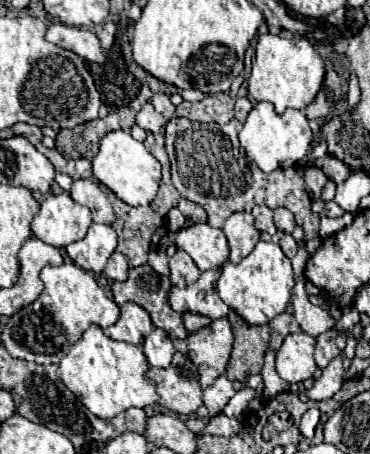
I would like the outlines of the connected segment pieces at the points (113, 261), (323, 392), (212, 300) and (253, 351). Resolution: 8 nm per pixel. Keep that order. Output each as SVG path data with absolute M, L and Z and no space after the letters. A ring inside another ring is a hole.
M114 252L104 268L104 274L112 280L126 280L128 278L128 260L124 254Z
M338 356L322 370L322 376L314 382L314 386L306 394L310 400L328 400L342 388L342 382L344 382L344 368L342 368L342 356Z
M208 270L208 272L202 272L200 278L186 288L178 288L172 284L168 292L168 302L172 310L180 314L184 312L202 314L202 316L208 316L210 320L224 318L230 312L230 308L220 300L216 292L216 280L218 280L218 272Z
M230 312L228 320L234 332L234 348L226 374L231 382L237 380L245 383L248 376L258 374L262 370L264 354L270 342L270 328L268 324L252 326L246 320L242 320L236 312Z

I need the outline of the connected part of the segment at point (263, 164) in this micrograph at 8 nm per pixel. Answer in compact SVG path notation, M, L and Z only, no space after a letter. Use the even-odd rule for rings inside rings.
M256 102L244 122L244 128L238 134L238 140L246 156L252 162L256 162L256 166L262 172L272 172L276 168L288 168L306 160L306 154L312 142L312 130L310 130L308 118L300 110L288 108L284 114L278 114L272 108L272 104Z

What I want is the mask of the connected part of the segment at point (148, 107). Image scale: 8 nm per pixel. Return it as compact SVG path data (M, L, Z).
M144 104L142 110L140 110L138 116L136 116L136 124L142 126L144 130L148 130L148 132L160 132L160 130L164 128L164 124L166 124L166 118L160 116L160 114L154 110L152 104Z

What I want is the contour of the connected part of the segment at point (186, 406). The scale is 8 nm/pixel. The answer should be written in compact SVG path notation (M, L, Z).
M180 352L174 354L168 370L150 368L146 376L158 386L160 404L176 414L188 416L202 404L202 388L198 384L196 366Z

